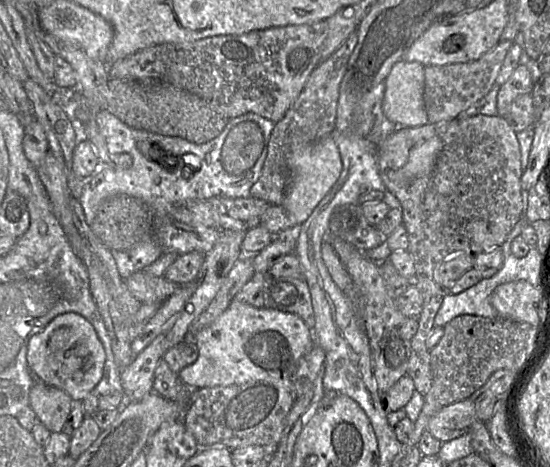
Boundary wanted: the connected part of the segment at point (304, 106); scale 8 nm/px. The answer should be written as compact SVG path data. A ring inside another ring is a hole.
M357 30L353 31L341 46L327 59L321 61L309 76L303 90L272 130L268 152L261 175L250 190L250 197L270 205L281 206L288 183L289 154L300 147L313 144L335 130L340 84L347 64L358 42Z

